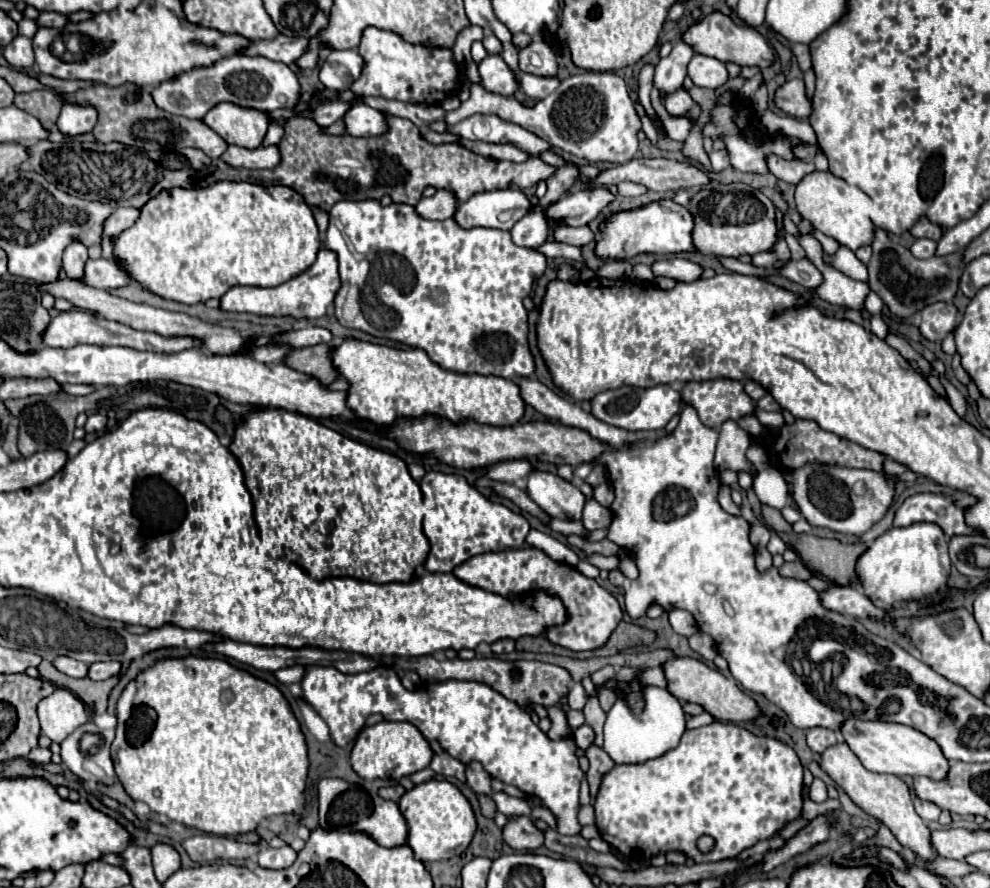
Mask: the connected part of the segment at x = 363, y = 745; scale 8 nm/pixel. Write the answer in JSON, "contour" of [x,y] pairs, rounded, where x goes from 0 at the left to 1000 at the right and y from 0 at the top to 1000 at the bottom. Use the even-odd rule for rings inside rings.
{"contour":[[[382,813],[378,818],[368,820],[354,849],[354,860],[358,869],[368,878],[380,878],[380,876],[408,876],[414,874],[434,860],[436,842],[430,836],[430,831],[424,827],[424,822],[412,813]]]}

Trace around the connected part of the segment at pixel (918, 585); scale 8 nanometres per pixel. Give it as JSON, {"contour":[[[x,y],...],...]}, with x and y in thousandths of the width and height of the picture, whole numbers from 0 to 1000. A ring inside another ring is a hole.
{"contour":[[[927,588],[915,595],[899,595],[883,608],[865,633],[865,649],[873,669],[893,689],[907,678],[919,680],[935,676],[956,660],[960,651],[960,626],[954,599],[939,588]]]}

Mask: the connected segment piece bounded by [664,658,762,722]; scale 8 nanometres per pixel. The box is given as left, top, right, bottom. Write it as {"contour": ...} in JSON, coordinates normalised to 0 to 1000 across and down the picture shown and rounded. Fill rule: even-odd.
{"contour":[[[681,741],[671,748],[675,761],[675,779],[679,779],[689,791],[707,793],[715,804],[719,804],[727,813],[762,813],[770,806],[770,797],[764,788],[752,782],[739,766],[729,761],[723,752],[713,750],[701,741]]]}

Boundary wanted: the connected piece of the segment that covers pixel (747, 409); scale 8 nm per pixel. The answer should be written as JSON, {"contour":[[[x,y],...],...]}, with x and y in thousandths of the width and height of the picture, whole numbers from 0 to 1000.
{"contour":[[[713,428],[695,430],[689,437],[691,453],[699,455],[715,482],[725,482],[731,473],[745,473],[752,466],[760,466],[760,448],[752,441],[749,430],[743,428]]]}

